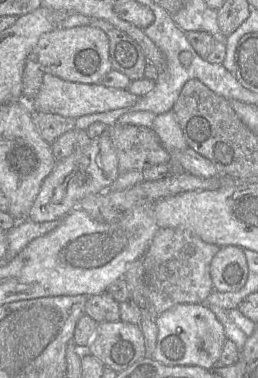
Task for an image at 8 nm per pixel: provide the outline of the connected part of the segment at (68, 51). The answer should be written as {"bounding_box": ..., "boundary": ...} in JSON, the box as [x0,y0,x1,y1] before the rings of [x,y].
{"bounding_box":[22,25,111,103],"boundary":[[[90,25],[54,28],[39,38],[27,56],[22,75],[23,101],[31,103],[34,100],[44,74],[51,74],[65,81],[94,84],[100,83],[111,69],[109,39],[103,30]]]}

